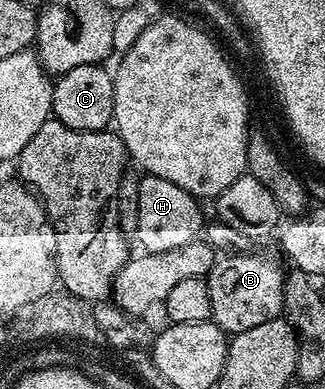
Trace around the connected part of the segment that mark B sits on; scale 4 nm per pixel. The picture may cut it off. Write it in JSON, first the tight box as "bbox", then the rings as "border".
{"bbox":[206,253,285,336],"border":[[[233,253],[221,257],[212,265],[206,279],[210,292],[211,321],[217,322],[229,336],[279,318],[284,310],[285,268],[264,254],[254,253]]]}

